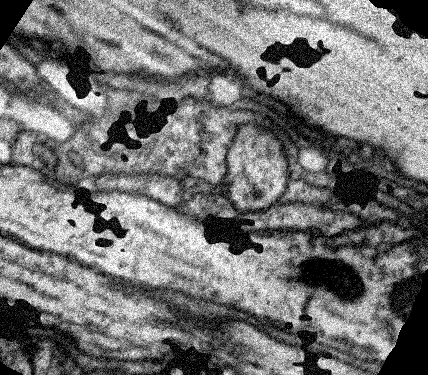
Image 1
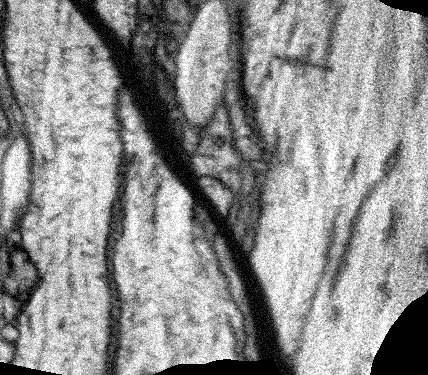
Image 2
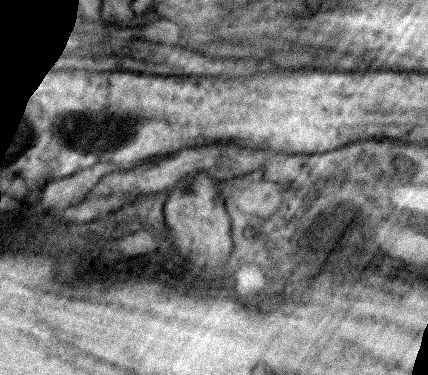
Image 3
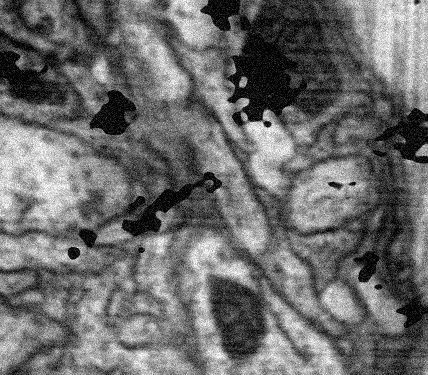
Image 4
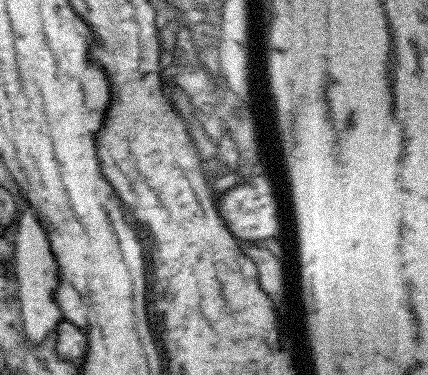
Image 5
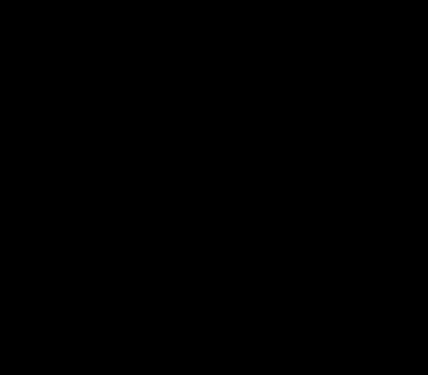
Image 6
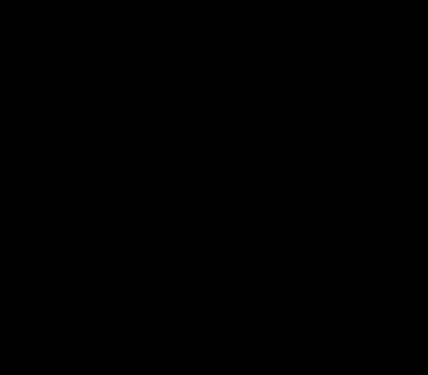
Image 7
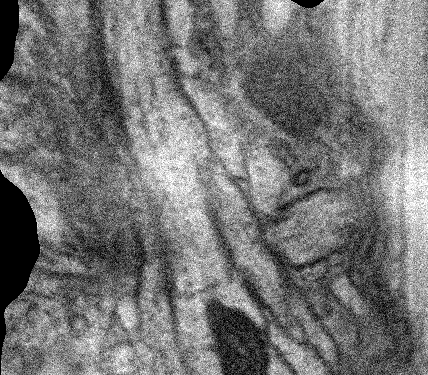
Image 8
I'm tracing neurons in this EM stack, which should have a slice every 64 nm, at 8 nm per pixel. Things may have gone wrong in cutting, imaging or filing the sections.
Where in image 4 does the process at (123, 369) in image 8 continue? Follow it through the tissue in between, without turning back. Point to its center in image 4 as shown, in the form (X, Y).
(139, 331)

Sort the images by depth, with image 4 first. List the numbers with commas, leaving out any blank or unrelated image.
4, 8, 3, 1, 5, 2

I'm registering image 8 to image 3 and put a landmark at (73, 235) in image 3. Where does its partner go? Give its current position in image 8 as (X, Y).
(346, 348)

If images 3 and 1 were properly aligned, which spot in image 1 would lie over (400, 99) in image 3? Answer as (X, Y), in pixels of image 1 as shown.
(29, 217)

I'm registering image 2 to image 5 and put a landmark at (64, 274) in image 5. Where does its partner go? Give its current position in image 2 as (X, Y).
(40, 206)

